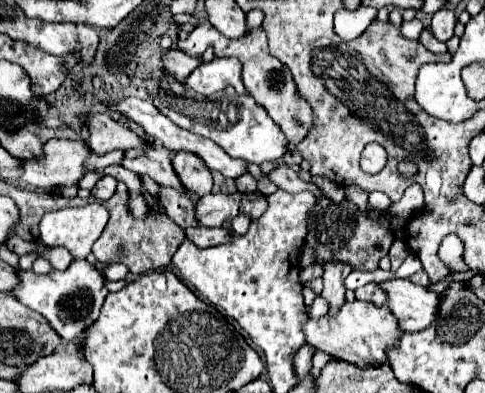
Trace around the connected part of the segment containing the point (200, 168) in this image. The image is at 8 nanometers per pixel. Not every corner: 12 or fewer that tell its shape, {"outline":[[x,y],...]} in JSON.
{"outline":[[178,152],[172,160],[190,194],[206,196],[212,174],[192,152]]}

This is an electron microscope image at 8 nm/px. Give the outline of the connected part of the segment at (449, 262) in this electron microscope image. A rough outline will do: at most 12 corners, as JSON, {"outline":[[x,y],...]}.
{"outline":[[448,234],[438,250],[452,272],[466,272],[464,244]]}

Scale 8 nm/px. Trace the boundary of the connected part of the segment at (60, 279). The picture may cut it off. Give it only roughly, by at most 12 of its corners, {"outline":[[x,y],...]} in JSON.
{"outline":[[88,260],[38,276],[14,296],[64,342],[98,320],[108,294]]}

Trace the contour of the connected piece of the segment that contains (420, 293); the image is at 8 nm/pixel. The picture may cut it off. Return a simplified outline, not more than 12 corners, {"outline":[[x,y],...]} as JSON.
{"outline":[[410,280],[382,282],[406,332],[438,320],[442,294]]}

